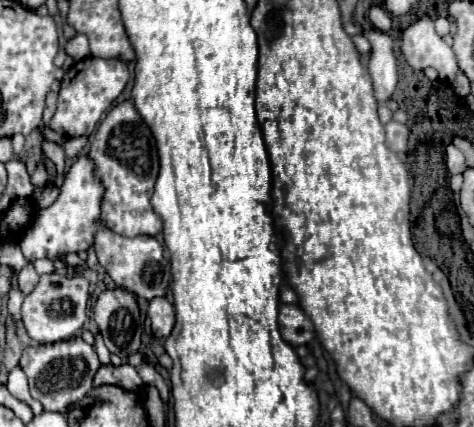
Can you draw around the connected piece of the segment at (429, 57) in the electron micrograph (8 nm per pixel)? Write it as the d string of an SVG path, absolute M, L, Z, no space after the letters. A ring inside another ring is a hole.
M420 18L418 22L410 24L404 30L402 54L412 68L424 70L424 68L432 66L438 70L440 80L446 80L450 84L454 82L454 78L458 74L456 54L434 32L434 22L430 18Z

